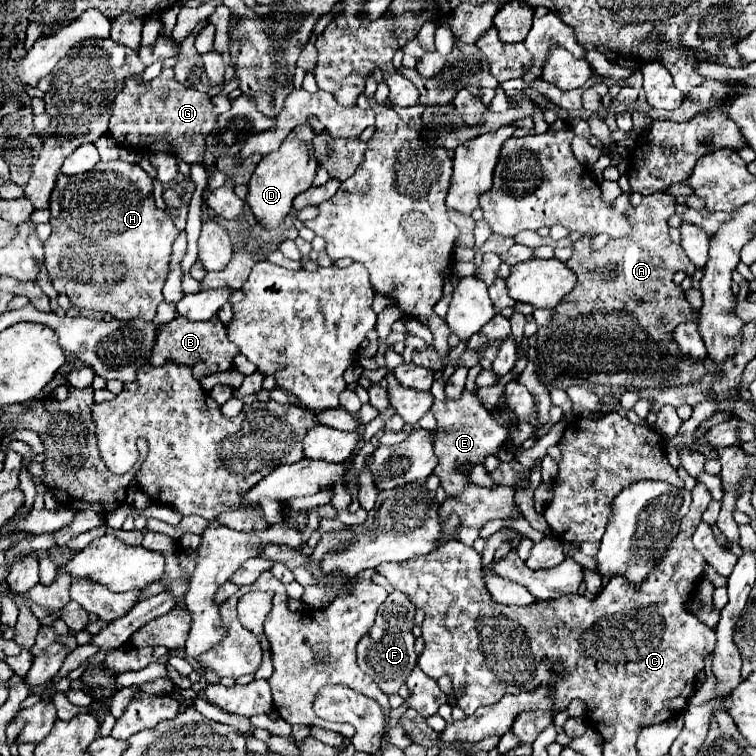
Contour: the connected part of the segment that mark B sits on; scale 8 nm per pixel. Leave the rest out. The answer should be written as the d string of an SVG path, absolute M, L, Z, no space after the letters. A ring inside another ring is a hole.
M177 315L173 321L157 327L157 337L155 337L153 351L149 355L149 363L151 365L163 365L165 361L187 363L193 371L193 377L203 379L211 373L231 369L231 361L237 353L239 353L239 347L229 341L227 329L217 315L211 317L209 321L189 321Z

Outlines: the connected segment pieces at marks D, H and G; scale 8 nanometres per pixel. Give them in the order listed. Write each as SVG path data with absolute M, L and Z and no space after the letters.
M299 125L295 127L281 143L281 147L273 153L263 155L263 159L259 161L259 165L253 171L253 177L249 181L249 193L247 193L247 203L253 209L257 221L263 227L275 227L279 225L285 215L291 211L293 207L293 199L301 193L307 191L315 179L317 173L317 159L313 157L313 149L311 141L315 137L315 131L309 125Z
M99 161L95 169L83 175L61 175L51 193L51 237L45 245L45 269L57 293L69 297L73 307L105 311L117 321L145 319L153 321L157 305L163 301L163 283L169 273L171 245L179 231L171 217L155 209L153 179L137 165L127 161Z
M169 67L147 83L139 81L139 75L125 79L123 89L111 103L107 133L123 147L177 155L191 165L195 161L203 163L203 145L217 125L217 117L212 97L181 85Z

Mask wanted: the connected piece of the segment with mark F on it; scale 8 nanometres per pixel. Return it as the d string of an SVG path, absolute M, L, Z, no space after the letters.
M401 591L389 593L385 603L381 605L377 619L367 635L361 637L357 645L357 663L359 667L383 689L383 693L391 695L397 693L399 687L405 683L405 677L413 671L417 665L417 653L415 653L415 635L413 635L413 623L415 621L415 605L409 601L409 597Z

